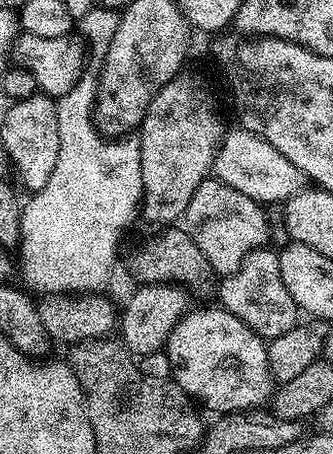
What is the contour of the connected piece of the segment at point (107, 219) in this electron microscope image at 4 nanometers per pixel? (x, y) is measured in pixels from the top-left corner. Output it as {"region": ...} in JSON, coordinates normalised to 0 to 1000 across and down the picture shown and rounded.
{"region":[[[273,154],[252,156],[249,170],[234,176],[219,189],[219,198],[207,198],[207,207],[195,207],[192,211],[174,214],[171,236],[177,242],[177,293],[183,295],[183,330],[177,333],[177,346],[171,348],[171,366],[159,366],[159,383],[147,383],[147,401],[135,401],[135,410],[117,423],[102,425],[90,434],[93,443],[72,447],[66,452],[66,476],[60,480],[60,507],[66,511],[66,531],[63,531],[63,553],[69,551],[69,564],[81,570],[81,617],[96,626],[99,632],[117,641],[117,648],[138,645],[306,645],[312,641],[309,632],[318,630],[321,623],[333,617],[333,606],[345,599],[345,562],[357,555],[357,526],[369,520],[369,509],[378,507],[381,500],[390,498],[393,491],[402,489],[405,476],[411,485],[411,469],[420,465],[426,445],[429,445],[429,410],[426,410],[426,392],[423,392],[423,330],[417,328],[414,306],[405,304],[324,304],[297,286],[291,280],[279,258],[285,251],[285,207],[288,203],[261,203],[255,207],[255,198],[243,198],[243,189],[267,189],[267,194],[291,194],[291,167],[282,156]]]}

